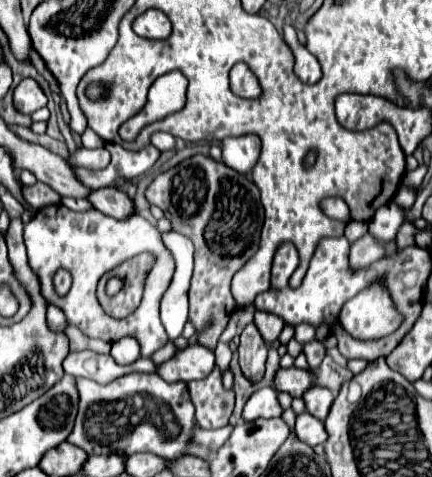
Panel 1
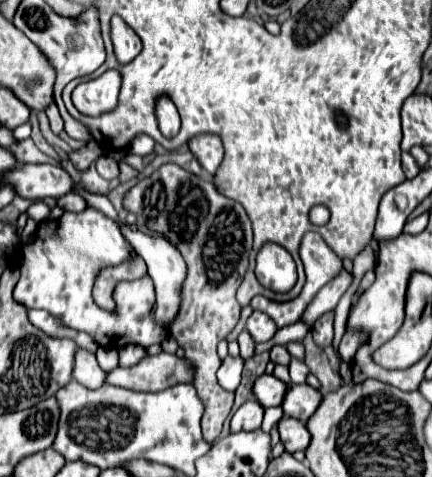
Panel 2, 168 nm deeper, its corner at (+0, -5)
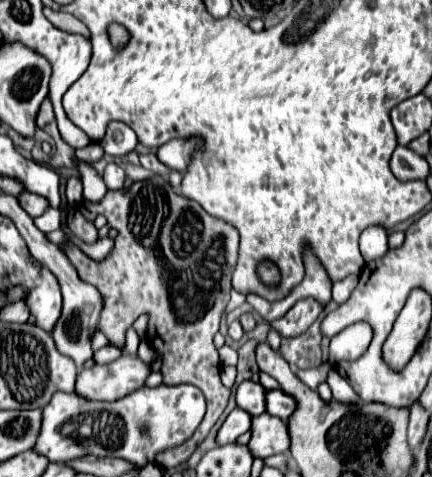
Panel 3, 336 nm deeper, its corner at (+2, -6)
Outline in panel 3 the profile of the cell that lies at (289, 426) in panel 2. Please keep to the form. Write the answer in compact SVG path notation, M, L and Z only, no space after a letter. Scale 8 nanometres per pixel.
M270 414L256 416L252 418L252 438L248 444L256 458L268 458L274 454L288 452L290 450L288 424Z

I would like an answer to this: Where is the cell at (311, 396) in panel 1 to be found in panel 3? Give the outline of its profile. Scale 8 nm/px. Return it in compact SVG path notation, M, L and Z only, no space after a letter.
M278 388L278 390L266 392L266 408L268 408L268 414L288 420L296 412L298 404L296 404L294 396L290 396Z

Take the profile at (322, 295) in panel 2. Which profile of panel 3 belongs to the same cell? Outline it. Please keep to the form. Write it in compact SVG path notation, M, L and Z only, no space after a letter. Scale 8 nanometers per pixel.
M304 298L300 302L296 302L282 320L276 320L272 324L272 328L276 328L282 338L294 338L294 336L306 332L306 328L310 328L310 324L318 318L318 314L322 310L324 310L324 306L318 300Z

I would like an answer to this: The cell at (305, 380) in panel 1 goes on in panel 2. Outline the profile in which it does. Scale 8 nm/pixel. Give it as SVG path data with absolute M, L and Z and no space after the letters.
M260 375L252 385L252 393L264 409L276 407L282 403L282 397L286 393L286 385L280 379L276 379L274 375Z

